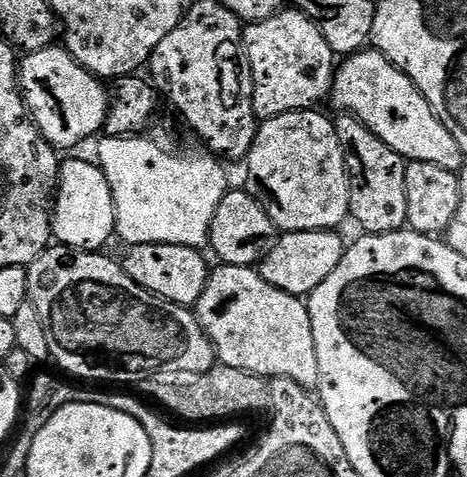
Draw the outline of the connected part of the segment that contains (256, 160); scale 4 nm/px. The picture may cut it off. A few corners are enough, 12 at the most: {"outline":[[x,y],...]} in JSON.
{"outline":[[265,118],[245,188],[282,233],[337,230],[350,172],[331,118]]}

